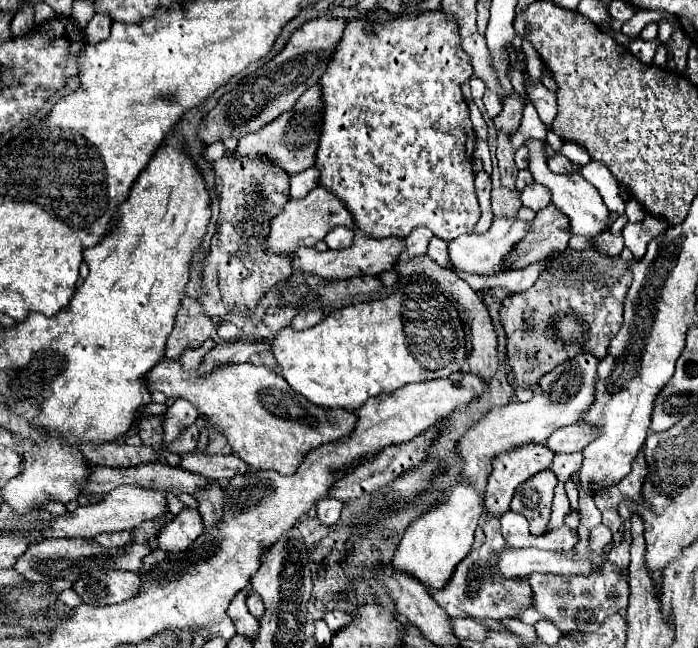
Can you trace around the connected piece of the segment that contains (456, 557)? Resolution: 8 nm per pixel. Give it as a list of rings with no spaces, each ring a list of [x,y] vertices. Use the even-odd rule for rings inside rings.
[[[467,480],[455,484],[439,506],[425,512],[417,522],[413,522],[405,530],[403,540],[391,560],[391,568],[395,572],[403,572],[417,578],[423,586],[431,590],[443,588],[453,576],[457,564],[471,552],[473,532],[479,526],[481,514],[483,502],[479,492]]]

